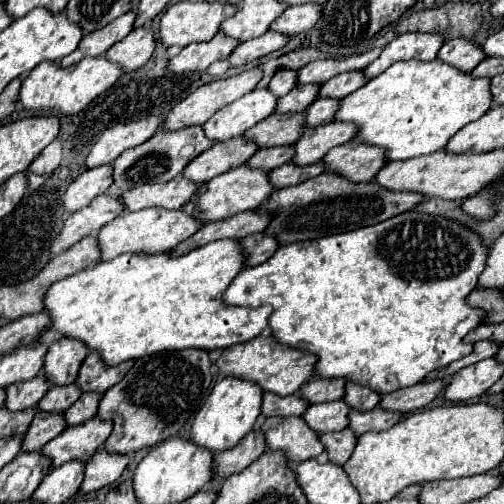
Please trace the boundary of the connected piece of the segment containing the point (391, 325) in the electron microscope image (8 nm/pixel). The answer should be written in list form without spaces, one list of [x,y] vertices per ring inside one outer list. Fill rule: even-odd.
[[[405,212],[405,214],[389,218],[381,224],[375,224],[375,226],[281,246],[267,262],[243,270],[227,288],[225,302],[235,304],[235,306],[249,306],[249,308],[259,308],[259,306],[271,304],[273,314],[269,318],[269,326],[273,330],[273,336],[285,346],[309,350],[309,352],[317,354],[317,358],[319,358],[317,376],[321,376],[321,378],[347,378],[357,384],[369,386],[379,394],[387,394],[387,392],[395,392],[399,388],[413,386],[413,384],[421,382],[429,372],[443,368],[449,362],[459,360],[459,358],[467,356],[469,352],[473,352],[473,344],[463,342],[463,338],[467,336],[467,332],[471,332],[473,328],[477,328],[483,322],[485,312],[469,306],[467,296],[477,288],[477,278],[487,266],[487,256],[489,256],[489,246],[485,244],[485,240],[477,232],[469,230],[467,226],[463,226],[455,220],[449,220],[445,216],[423,214],[423,212]]]

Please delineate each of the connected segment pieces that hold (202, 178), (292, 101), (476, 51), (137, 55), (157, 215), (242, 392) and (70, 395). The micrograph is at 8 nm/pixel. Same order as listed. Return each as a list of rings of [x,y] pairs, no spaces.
[[[243,136],[217,142],[209,150],[199,154],[191,164],[187,164],[183,176],[195,182],[209,182],[211,178],[235,166],[243,166],[245,160],[249,160],[257,150],[259,146],[253,140],[243,140]]]
[[[297,84],[287,96],[277,102],[277,112],[303,112],[319,96],[319,84]]]
[[[457,38],[443,44],[443,48],[439,50],[439,58],[463,72],[471,72],[485,58],[485,52],[473,40]]]
[[[141,26],[131,30],[131,34],[127,34],[117,44],[113,44],[105,56],[121,64],[125,72],[133,72],[135,68],[141,68],[151,58],[155,46],[157,46],[157,40],[155,40],[153,28]]]
[[[145,208],[141,212],[125,212],[127,216],[119,216],[107,226],[103,226],[97,234],[101,260],[111,260],[125,252],[165,252],[175,248],[179,242],[193,236],[203,222],[183,210],[165,210],[165,208]]]
[[[227,376],[215,384],[215,388],[211,390],[203,408],[195,416],[189,438],[195,444],[205,446],[213,452],[233,448],[247,432],[251,432],[257,416],[261,414],[261,402],[263,402],[263,388],[259,388],[259,384],[255,384],[251,380]]]
[[[67,384],[67,386],[51,386],[49,392],[43,396],[39,402],[39,410],[45,412],[65,412],[75,400],[81,396],[81,388],[77,384]]]

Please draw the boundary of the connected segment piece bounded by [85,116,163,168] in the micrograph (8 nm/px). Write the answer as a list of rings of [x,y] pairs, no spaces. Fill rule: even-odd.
[[[147,116],[143,120],[133,120],[107,128],[93,146],[93,150],[89,152],[85,166],[93,168],[99,164],[113,162],[117,156],[121,156],[121,152],[149,140],[159,130],[161,122],[163,122],[161,116]]]

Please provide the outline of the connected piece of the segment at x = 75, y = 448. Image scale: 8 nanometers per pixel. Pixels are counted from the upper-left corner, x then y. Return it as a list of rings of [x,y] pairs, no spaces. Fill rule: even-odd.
[[[95,416],[79,426],[61,432],[57,438],[43,446],[43,454],[51,458],[53,468],[75,458],[87,462],[99,450],[99,446],[103,446],[111,430],[113,430],[111,420],[101,420],[99,416]]]

